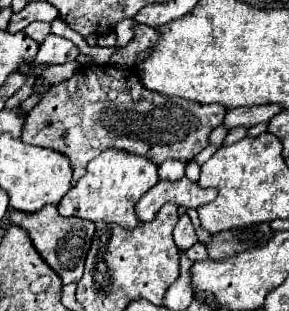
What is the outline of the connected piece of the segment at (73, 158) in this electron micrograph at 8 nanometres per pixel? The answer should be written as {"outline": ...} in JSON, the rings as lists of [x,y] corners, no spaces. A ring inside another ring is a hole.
{"outline":[[[87,65],[85,69],[83,67],[77,69],[77,73],[71,79],[53,85],[45,85],[43,79],[37,79],[33,91],[39,95],[39,103],[27,113],[29,117],[25,117],[21,141],[43,145],[67,155],[73,169],[71,187],[75,187],[77,181],[83,177],[87,163],[99,153],[103,153],[105,149],[121,149],[145,157],[155,165],[161,165],[167,159],[189,163],[199,151],[207,147],[209,133],[215,127],[219,127],[225,117],[225,107],[221,105],[215,103],[201,105],[201,103],[185,101],[179,97],[165,97],[161,93],[143,89],[135,69],[119,69],[113,65]]]}

